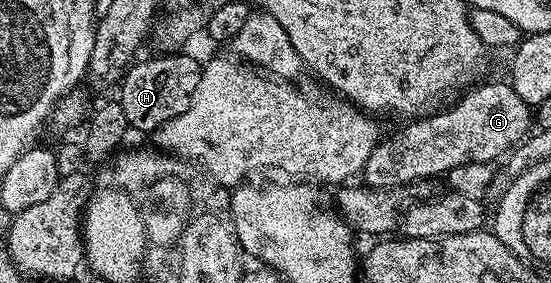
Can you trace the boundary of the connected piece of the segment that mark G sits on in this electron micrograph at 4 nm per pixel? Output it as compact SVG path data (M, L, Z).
M490 81L487 85L475 84L463 92L466 94L463 95L462 101L456 102L451 109L446 109L443 113L434 111L429 115L423 115L403 124L406 126L396 130L391 137L383 136L372 155L368 155L368 163L364 170L365 184L372 189L393 191L404 185L413 185L415 181L438 179L441 173L442 176L449 175L453 169L467 163L494 163L497 162L497 157L505 158L510 150L515 145L522 144L531 132L532 109L524 103L524 99L520 99L520 95L516 95L513 85L502 81Z

